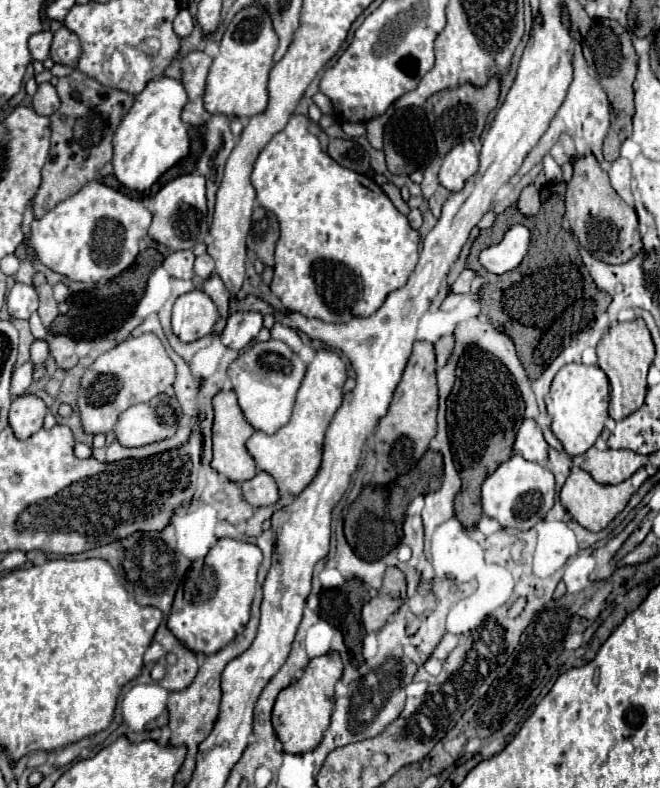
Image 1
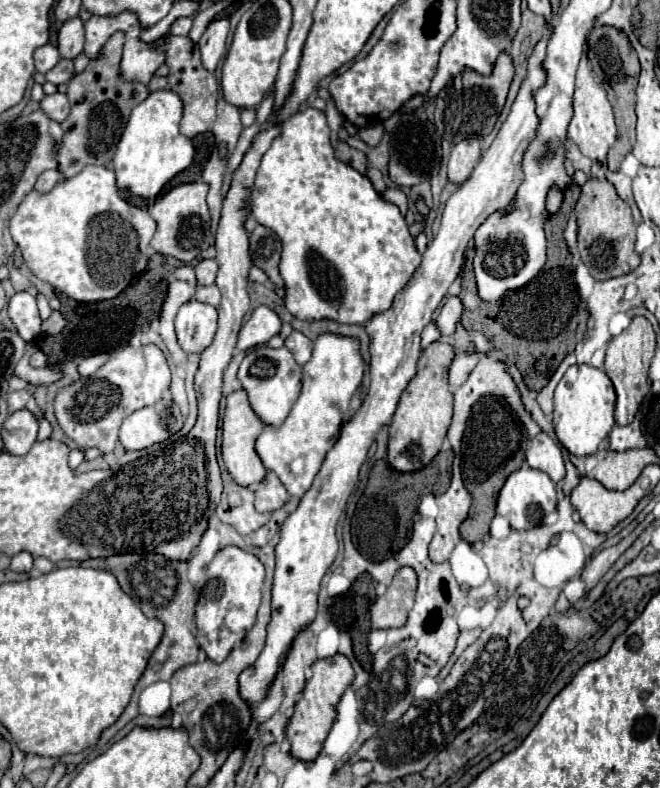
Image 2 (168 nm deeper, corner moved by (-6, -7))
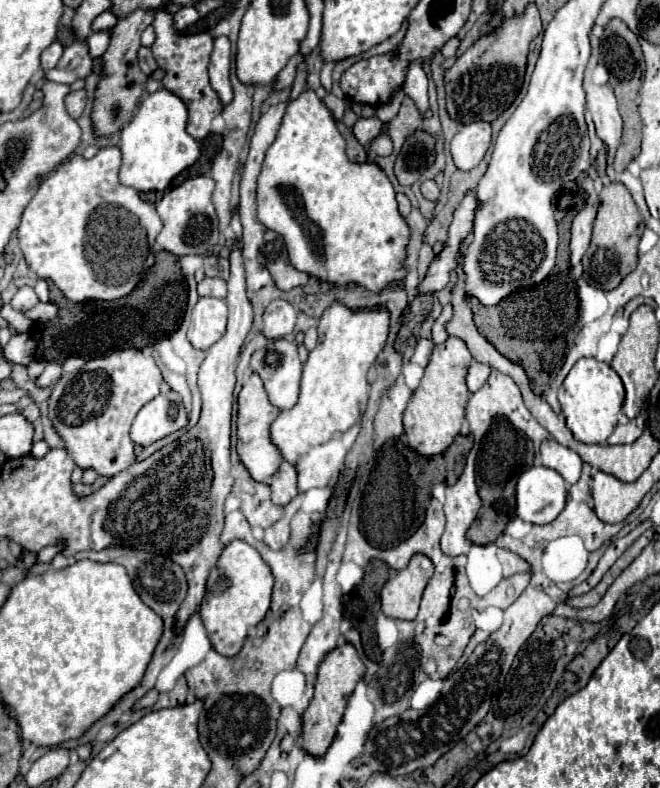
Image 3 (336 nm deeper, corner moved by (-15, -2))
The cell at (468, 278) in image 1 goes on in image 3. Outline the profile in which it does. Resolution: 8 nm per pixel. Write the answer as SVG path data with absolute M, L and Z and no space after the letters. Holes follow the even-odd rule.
M452 304L444 306L440 318L438 318L438 320L434 322L434 326L432 326L432 340L434 340L434 344L440 344L440 342L444 342L444 340L448 338L446 324L450 322L450 318L452 318Z

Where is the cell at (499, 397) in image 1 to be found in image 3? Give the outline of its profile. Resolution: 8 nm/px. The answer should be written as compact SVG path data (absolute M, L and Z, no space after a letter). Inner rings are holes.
M502 418L492 420L490 430L482 438L482 450L476 458L476 484L478 484L478 494L482 500L480 516L468 528L466 536L474 544L492 544L506 528L506 524L514 518L514 490L516 490L516 480L518 476L528 470L534 462L534 446L532 440L514 428L510 422L504 422Z

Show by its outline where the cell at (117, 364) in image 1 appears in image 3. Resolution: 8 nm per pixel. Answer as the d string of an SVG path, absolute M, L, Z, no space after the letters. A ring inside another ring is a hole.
M136 348L90 360L78 374L62 374L48 400L48 414L76 466L92 466L100 476L114 476L134 464L134 442L128 436L132 420L144 404L160 394L162 384L156 360Z

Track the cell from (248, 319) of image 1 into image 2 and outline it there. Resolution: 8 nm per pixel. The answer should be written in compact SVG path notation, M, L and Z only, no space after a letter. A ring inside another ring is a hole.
M261 305L251 313L247 323L243 325L243 329L239 333L237 349L247 351L257 345L265 345L279 331L281 331L281 319L277 317L277 313L265 305Z

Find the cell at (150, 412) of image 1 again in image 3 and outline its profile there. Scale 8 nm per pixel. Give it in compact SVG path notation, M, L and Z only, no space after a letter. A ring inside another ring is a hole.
M164 390L136 414L130 438L138 446L148 446L184 428L186 424L188 414L184 410L182 398L174 390Z

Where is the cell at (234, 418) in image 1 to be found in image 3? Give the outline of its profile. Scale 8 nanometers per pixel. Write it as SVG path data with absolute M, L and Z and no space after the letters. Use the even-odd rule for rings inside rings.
M252 374L250 380L242 386L242 390L238 394L238 420L236 420L238 444L236 444L236 450L238 450L242 464L246 466L246 470L250 472L250 476L256 482L268 482L282 462L278 448L270 442L270 430L268 430L278 414L280 414L280 410L270 404L260 376Z

